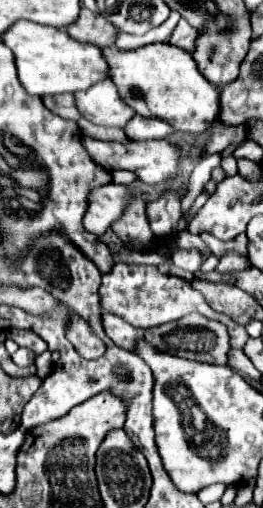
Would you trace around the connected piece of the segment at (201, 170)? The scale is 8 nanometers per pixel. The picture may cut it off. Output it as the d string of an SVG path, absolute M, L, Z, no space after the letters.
M218 153L202 158L198 161L191 174L188 191L181 201L182 216L178 222L178 231L186 227L186 216L195 199L202 193L204 185L211 177L212 171L220 165L221 156Z

